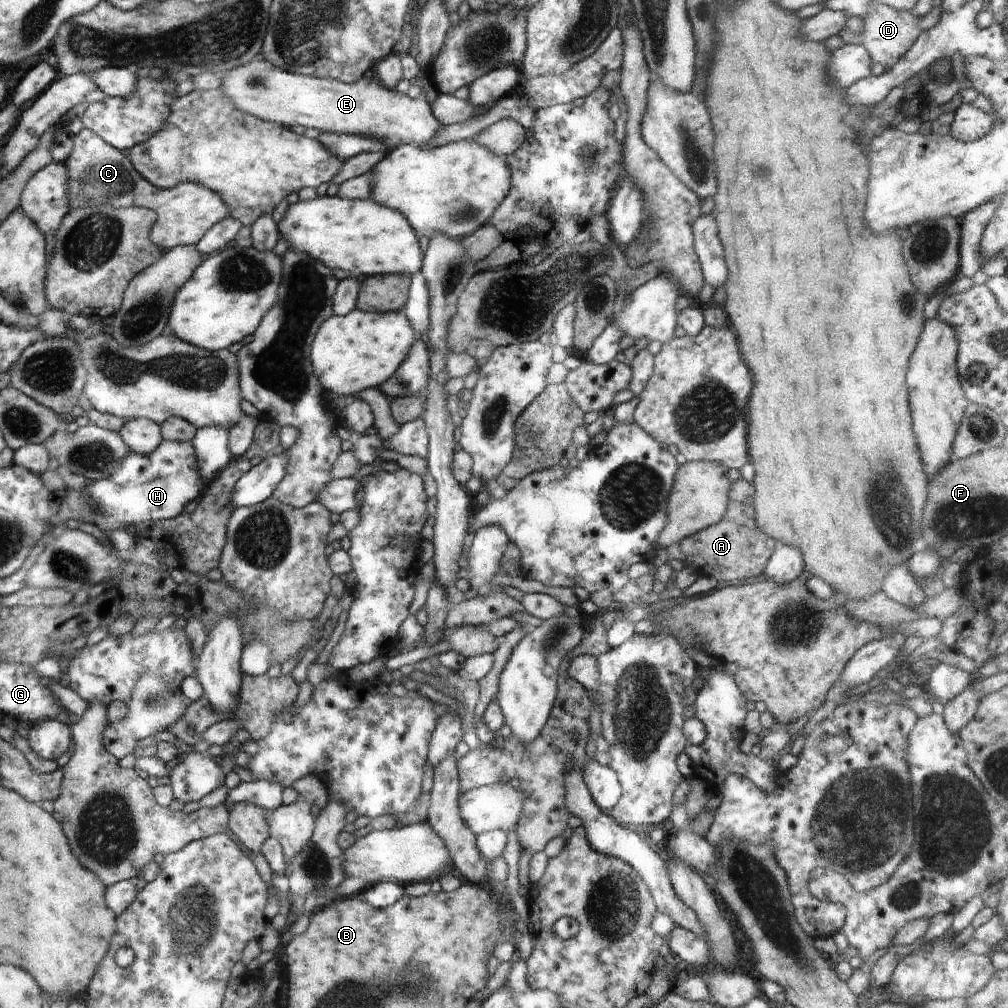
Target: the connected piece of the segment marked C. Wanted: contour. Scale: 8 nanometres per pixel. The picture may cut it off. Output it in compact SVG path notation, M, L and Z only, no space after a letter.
M84 128L82 132L74 135L73 139L73 150L64 161L66 170L68 170L68 194L66 196L68 196L69 207L82 208L86 204L98 202L112 208L144 207L153 210L157 214L157 219L154 226L150 228L150 240L164 252L175 246L197 245L212 226L229 216L228 208L222 202L222 198L207 186L196 184L196 182L182 182L182 184L169 189L155 187L134 170L128 153L114 148L109 142L102 140L98 133Z

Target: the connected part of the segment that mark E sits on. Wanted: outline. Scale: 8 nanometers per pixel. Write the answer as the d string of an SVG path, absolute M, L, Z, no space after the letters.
M254 60L225 72L221 88L238 110L253 118L276 122L289 129L300 124L316 128L320 133L368 136L382 140L389 151L401 144L428 147L442 128L424 96L411 98L396 89L385 88L377 79L362 77L353 83L344 83L336 79L296 76L270 62Z

